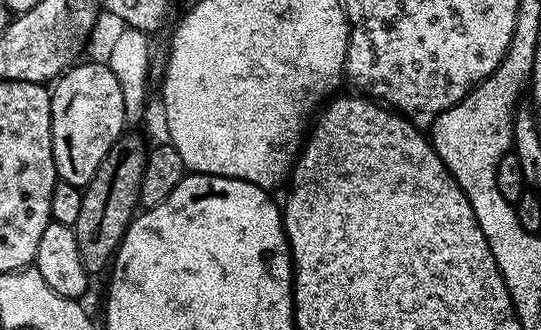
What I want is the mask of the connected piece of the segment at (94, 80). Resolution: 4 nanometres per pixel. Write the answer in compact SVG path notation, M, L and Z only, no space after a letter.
M74 63L51 88L51 134L57 174L78 186L91 182L111 146L127 128L119 78L108 64L81 63Z

